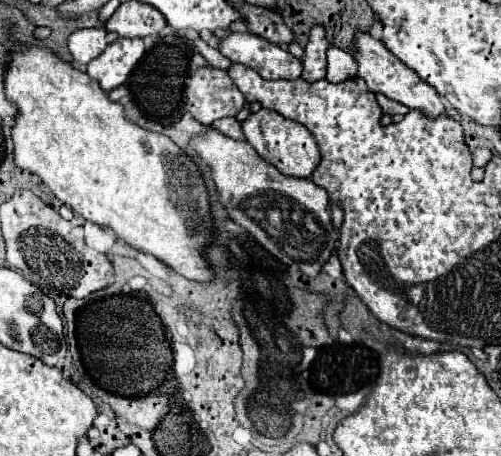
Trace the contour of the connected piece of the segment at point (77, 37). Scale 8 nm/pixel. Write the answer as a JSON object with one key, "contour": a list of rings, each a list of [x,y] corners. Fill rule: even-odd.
{"contour":[[[104,26],[96,28],[82,28],[68,36],[68,48],[72,52],[72,58],[80,64],[88,64],[96,56],[100,56],[106,50],[106,30]]]}

